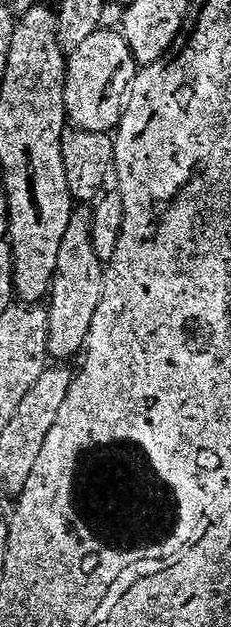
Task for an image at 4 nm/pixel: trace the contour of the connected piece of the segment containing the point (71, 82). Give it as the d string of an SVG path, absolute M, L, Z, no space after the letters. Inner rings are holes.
M115 31L96 32L67 61L64 70L64 111L75 131L99 136L111 133L120 123L126 93L134 75L134 57L124 37Z

